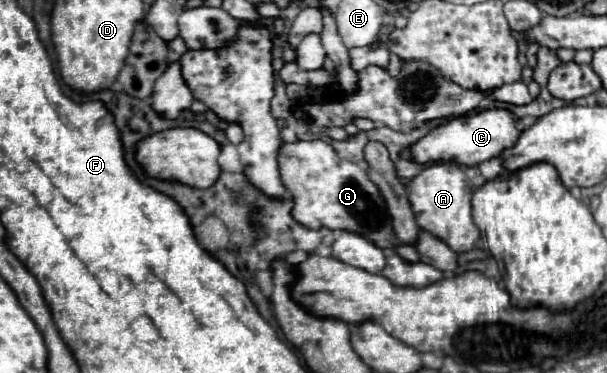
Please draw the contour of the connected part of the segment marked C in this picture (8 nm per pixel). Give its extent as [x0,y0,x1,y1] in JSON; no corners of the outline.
[410,108,520,166]

